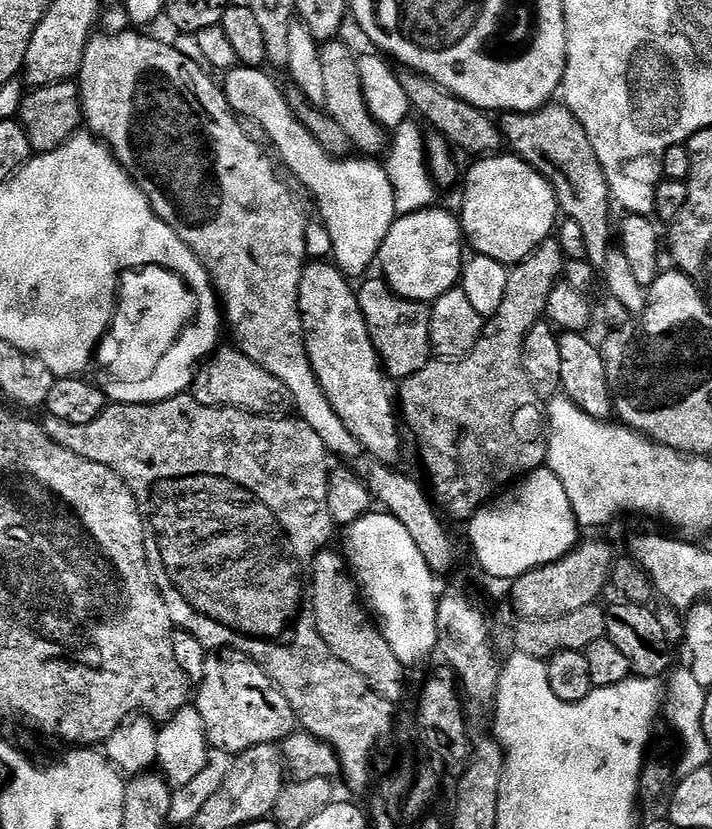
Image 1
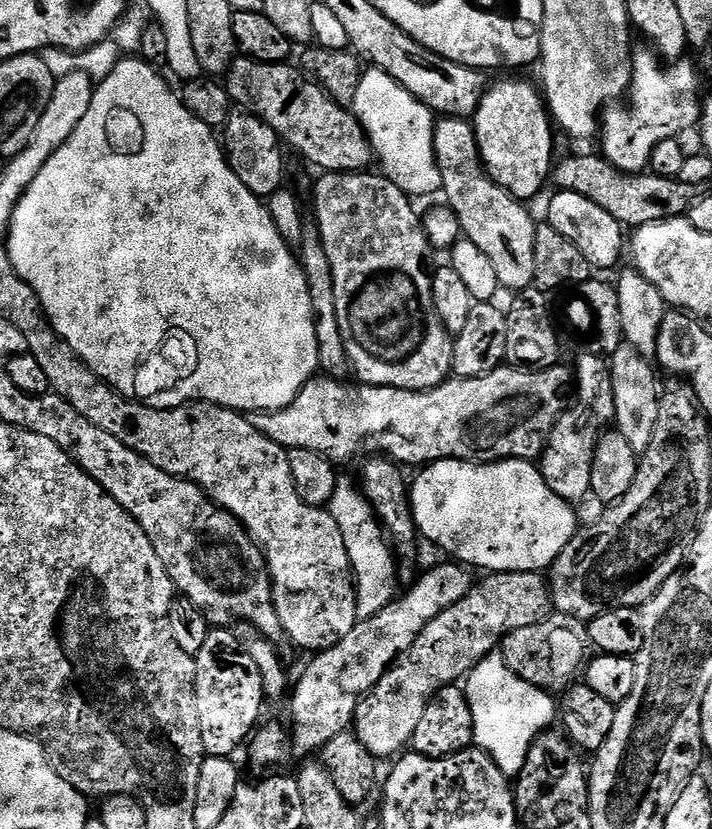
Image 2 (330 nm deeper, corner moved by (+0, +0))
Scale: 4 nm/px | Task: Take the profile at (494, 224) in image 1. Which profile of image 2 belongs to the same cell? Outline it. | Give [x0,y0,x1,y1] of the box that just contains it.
[474,80,554,202]

